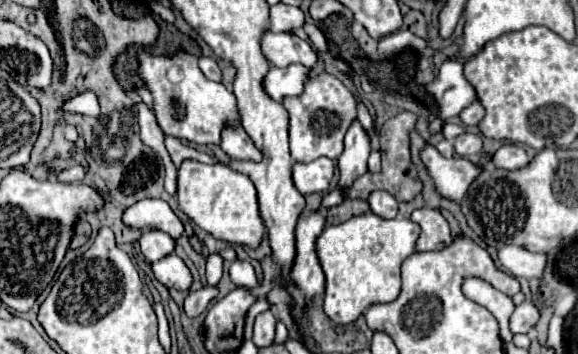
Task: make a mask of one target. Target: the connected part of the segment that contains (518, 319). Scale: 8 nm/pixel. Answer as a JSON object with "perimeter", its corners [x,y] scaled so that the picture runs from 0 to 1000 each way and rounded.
{"perimeter":[[[907,850],[896,862],[882,895],[882,935],[886,941],[913,941],[917,924],[924,924],[931,907],[931,873],[920,850]]]}

